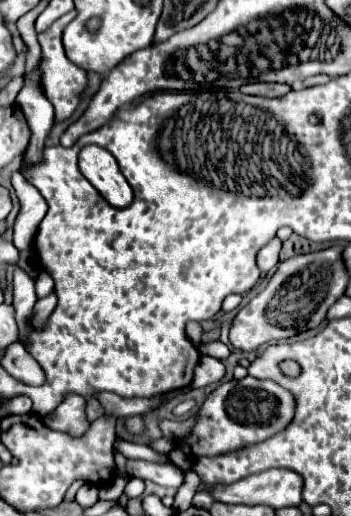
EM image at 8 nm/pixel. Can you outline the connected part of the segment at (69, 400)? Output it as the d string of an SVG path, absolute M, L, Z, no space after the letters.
M65 395L63 403L55 409L55 419L45 421L47 427L57 431L69 431L73 435L79 435L87 429L89 419L85 417L85 399L81 395Z

